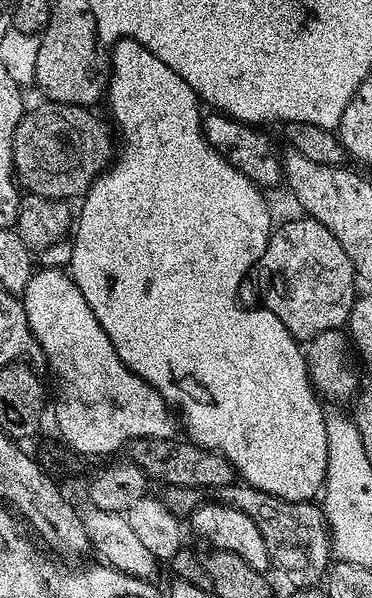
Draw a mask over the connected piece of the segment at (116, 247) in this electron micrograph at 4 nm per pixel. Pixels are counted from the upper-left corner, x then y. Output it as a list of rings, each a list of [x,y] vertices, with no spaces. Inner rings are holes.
[[[119,40],[119,41],[117,41],[117,42],[116,42],[116,43],[115,43],[115,45],[114,45],[114,46],[113,46],[113,47],[112,47],[112,48],[111,48],[111,49],[110,49],[110,52],[109,52],[109,63],[110,63],[110,66],[111,66],[111,79],[110,79],[110,80],[108,80],[108,82],[107,82],[107,90],[106,90],[106,93],[105,93],[105,104],[108,104],[108,106],[109,106],[109,107],[111,107],[111,116],[112,116],[112,117],[111,117],[111,116],[110,116],[110,119],[111,119],[111,120],[112,120],[112,121],[113,121],[113,124],[114,124],[114,120],[113,120],[113,119],[115,119],[115,124],[116,124],[116,125],[115,125],[115,124],[114,124],[114,127],[115,127],[115,128],[116,128],[116,129],[118,129],[118,128],[117,128],[117,127],[119,127],[119,128],[120,128],[120,130],[121,130],[121,131],[123,131],[123,144],[122,144],[122,140],[121,140],[121,147],[120,147],[120,148],[119,148],[119,149],[118,149],[118,152],[117,152],[117,159],[116,159],[116,160],[115,160],[115,161],[114,161],[114,163],[112,163],[112,164],[111,164],[111,165],[110,165],[110,167],[108,167],[108,168],[107,168],[107,169],[106,169],[106,171],[104,171],[104,172],[103,172],[103,173],[102,173],[102,174],[100,174],[100,176],[99,176],[99,177],[97,177],[97,179],[95,179],[95,181],[93,181],[93,182],[92,182],[92,184],[91,184],[91,186],[90,186],[90,188],[88,188],[88,189],[87,189],[87,191],[86,191],[86,193],[85,193],[85,195],[84,195],[84,196],[83,196],[83,197],[82,197],[82,200],[81,200],[81,203],[83,203],[83,209],[81,209],[81,210],[80,210],[80,212],[79,212],[79,209],[78,209],[78,212],[77,212],[77,223],[76,223],[76,224],[75,224],[75,225],[74,225],[74,228],[73,228],[73,246],[72,246],[72,260],[71,260],[71,263],[70,263],[70,265],[69,265],[69,275],[70,275],[70,277],[71,277],[71,279],[72,279],[72,280],[74,280],[74,281],[75,281],[75,285],[76,285],[76,286],[77,286],[77,290],[81,290],[81,294],[85,294],[85,302],[89,302],[89,310],[93,310],[93,314],[94,314],[94,315],[95,315],[95,317],[96,317],[96,318],[97,318],[97,322],[101,322],[101,330],[105,330],[105,334],[109,334],[109,342],[113,342],[113,350],[117,350],[117,358],[121,358],[121,362],[125,362],[125,366],[129,366],[129,370],[133,370],[133,374],[137,374],[137,375],[138,375],[138,376],[140,376],[140,377],[141,377],[141,379],[142,379],[142,380],[143,380],[143,381],[145,381],[145,382],[146,382],[146,384],[148,384],[148,385],[149,385],[149,386],[153,386],[153,390],[157,390],[157,391],[158,391],[158,392],[159,392],[159,395],[160,395],[160,396],[162,396],[162,397],[163,397],[163,399],[164,399],[164,400],[166,400],[166,401],[167,401],[167,403],[168,403],[168,405],[170,405],[170,407],[171,407],[171,408],[172,408],[172,409],[174,409],[174,411],[175,411],[175,408],[176,408],[176,410],[177,410],[177,411],[179,411],[179,416],[180,416],[180,418],[181,418],[181,419],[183,419],[183,428],[184,428],[184,430],[185,430],[185,431],[187,431],[187,432],[184,432],[184,433],[185,433],[185,436],[186,436],[186,439],[188,439],[188,440],[190,440],[190,441],[191,441],[191,443],[193,443],[193,444],[199,444],[199,445],[200,445],[200,446],[202,446],[202,448],[207,448],[207,449],[209,449],[209,450],[210,450],[210,451],[211,451],[211,452],[216,452],[216,453],[217,453],[217,454],[221,454],[221,455],[222,455],[222,456],[224,456],[224,458],[225,458],[225,459],[227,459],[227,461],[228,461],[228,462],[229,462],[229,463],[231,463],[231,464],[232,464],[232,466],[234,466],[234,468],[235,468],[235,470],[236,470],[236,473],[237,473],[237,476],[238,476],[238,479],[239,479],[239,480],[240,480],[240,481],[242,481],[242,483],[245,483],[245,484],[247,484],[247,485],[249,485],[249,486],[250,486],[250,487],[251,487],[251,488],[256,488],[256,489],[257,489],[257,490],[261,490],[261,491],[262,491],[262,492],[264,492],[264,493],[265,493],[265,494],[273,494],[273,495],[274,495],[274,496],[276,496],[276,497],[277,497],[277,498],[281,498],[281,499],[282,499],[282,500],[306,500],[306,501],[308,501],[308,502],[311,502],[311,501],[314,501],[314,500],[315,500],[315,499],[316,499],[316,497],[318,497],[318,496],[319,496],[319,495],[320,495],[320,492],[321,492],[321,489],[322,489],[322,487],[323,487],[323,482],[324,482],[324,480],[326,480],[326,478],[327,478],[327,439],[326,439],[326,438],[325,438],[325,422],[324,422],[324,421],[323,421],[323,413],[324,413],[324,411],[325,411],[325,408],[324,408],[324,405],[323,405],[323,406],[321,406],[321,405],[319,405],[319,402],[320,402],[320,403],[321,403],[321,400],[320,400],[320,397],[319,397],[319,396],[318,396],[318,395],[317,395],[317,391],[316,391],[316,389],[315,389],[315,387],[314,387],[314,385],[312,385],[312,384],[311,384],[311,379],[310,379],[310,377],[309,377],[309,376],[308,376],[308,373],[307,373],[307,358],[306,358],[306,355],[305,355],[305,352],[304,352],[304,349],[303,349],[303,348],[302,348],[302,347],[301,347],[301,344],[300,344],[300,341],[298,341],[298,340],[296,340],[296,338],[295,338],[295,336],[294,336],[294,335],[293,335],[293,334],[289,334],[289,330],[285,330],[285,322],[281,322],[281,318],[277,318],[277,314],[273,314],[273,313],[272,313],[272,312],[270,312],[270,310],[268,310],[268,309],[267,309],[267,307],[265,307],[265,306],[258,306],[258,307],[259,307],[259,308],[242,308],[242,306],[241,306],[241,305],[239,305],[239,287],[241,287],[241,286],[242,286],[242,284],[243,284],[243,279],[245,279],[245,278],[246,278],[246,276],[247,276],[247,271],[249,271],[249,270],[250,270],[250,268],[251,268],[251,271],[252,271],[252,269],[254,269],[254,268],[255,268],[255,267],[256,267],[256,265],[258,265],[258,262],[259,262],[259,260],[260,260],[260,259],[261,259],[261,258],[262,258],[262,257],[263,257],[263,255],[264,255],[264,254],[265,254],[265,246],[266,246],[266,245],[267,245],[267,243],[268,243],[268,242],[269,242],[269,238],[270,238],[270,237],[271,237],[271,234],[272,234],[272,231],[273,231],[273,223],[272,223],[272,224],[271,224],[271,212],[270,212],[270,210],[269,210],[269,209],[267,209],[267,204],[266,204],[266,202],[265,202],[265,201],[263,201],[263,196],[264,196],[264,193],[263,193],[263,192],[262,192],[262,191],[261,191],[261,189],[260,189],[260,187],[259,187],[259,185],[258,185],[258,184],[255,184],[255,183],[254,183],[254,182],[252,182],[252,180],[250,180],[250,178],[249,178],[249,177],[248,177],[248,176],[246,176],[246,175],[245,175],[245,174],[241,174],[241,173],[240,173],[240,172],[238,172],[238,170],[236,170],[236,169],[235,169],[235,168],[234,168],[234,167],[233,167],[233,166],[232,166],[232,165],[231,165],[231,164],[230,164],[230,163],[229,163],[229,162],[228,162],[228,160],[226,160],[226,158],[225,158],[225,157],[223,157],[223,156],[222,156],[222,155],[221,155],[221,153],[220,153],[220,152],[218,152],[218,151],[217,151],[217,150],[213,150],[213,146],[209,146],[209,142],[208,142],[208,141],[207,141],[207,140],[206,140],[206,139],[205,139],[205,138],[204,138],[204,137],[203,137],[203,116],[202,116],[202,115],[201,115],[201,111],[200,111],[200,112],[199,112],[199,104],[200,104],[200,105],[201,105],[201,100],[200,100],[200,97],[199,97],[199,96],[198,96],[198,95],[197,95],[197,94],[196,94],[196,93],[195,93],[195,92],[194,92],[194,91],[193,91],[193,90],[192,90],[192,89],[191,89],[191,87],[190,87],[190,86],[188,86],[188,84],[187,84],[187,83],[186,83],[186,82],[184,82],[184,80],[182,80],[182,79],[181,79],[181,77],[180,77],[180,76],[179,76],[179,74],[178,74],[178,72],[174,72],[174,70],[173,70],[173,69],[172,69],[172,68],[170,68],[170,67],[169,67],[169,66],[165,66],[165,62],[161,62],[161,58],[157,58],[157,57],[156,57],[156,56],[154,56],[154,55],[153,55],[153,54],[152,54],[152,53],[151,53],[151,52],[150,52],[150,50],[149,50],[149,49],[148,49],[148,48],[142,48],[142,46],[140,46],[140,44],[139,44],[139,43],[137,43],[137,41],[136,41],[136,40]]]

